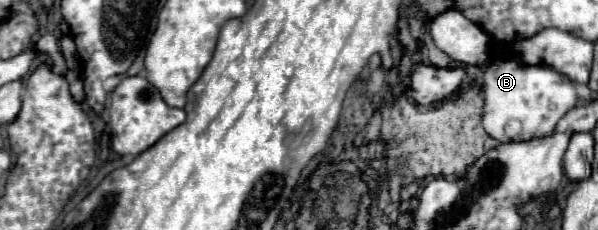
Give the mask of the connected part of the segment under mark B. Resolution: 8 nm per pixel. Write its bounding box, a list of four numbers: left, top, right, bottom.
[482,58,576,142]

